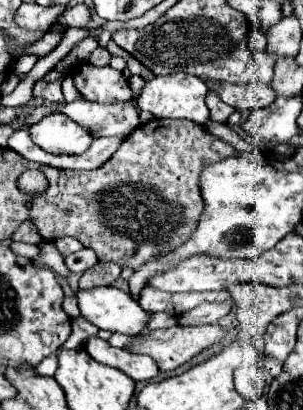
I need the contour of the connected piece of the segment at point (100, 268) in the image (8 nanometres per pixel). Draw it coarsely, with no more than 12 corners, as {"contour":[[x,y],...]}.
{"contour":[[96,263],[80,277],[80,287],[114,285],[120,265]]}

